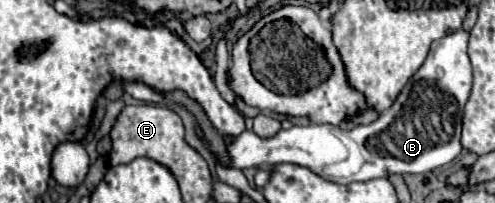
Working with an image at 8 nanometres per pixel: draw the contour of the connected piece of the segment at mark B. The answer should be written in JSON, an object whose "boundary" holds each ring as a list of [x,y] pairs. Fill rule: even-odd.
{"boundary":[[[459,29],[433,41],[425,63],[403,87],[397,101],[373,123],[357,125],[351,131],[323,123],[311,123],[305,127],[293,125],[291,129],[281,129],[277,135],[267,139],[255,135],[253,131],[243,131],[227,145],[231,165],[237,169],[247,169],[293,163],[307,167],[327,181],[347,185],[389,175],[421,175],[453,163],[463,151],[463,145],[459,143],[463,129],[463,107],[471,95],[473,83],[471,61],[467,59],[467,39],[469,33]],[[431,125],[435,133],[431,133]]]}

